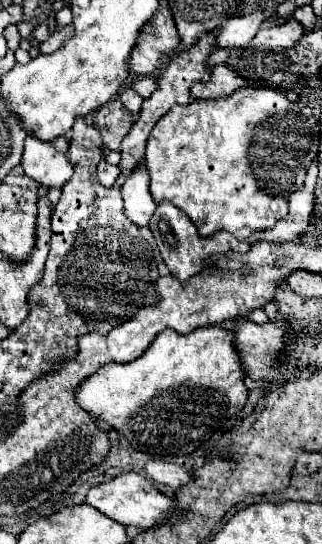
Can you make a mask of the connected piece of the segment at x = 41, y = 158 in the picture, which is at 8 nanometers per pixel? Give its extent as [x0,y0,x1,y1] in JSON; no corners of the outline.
[22,137,72,189]

